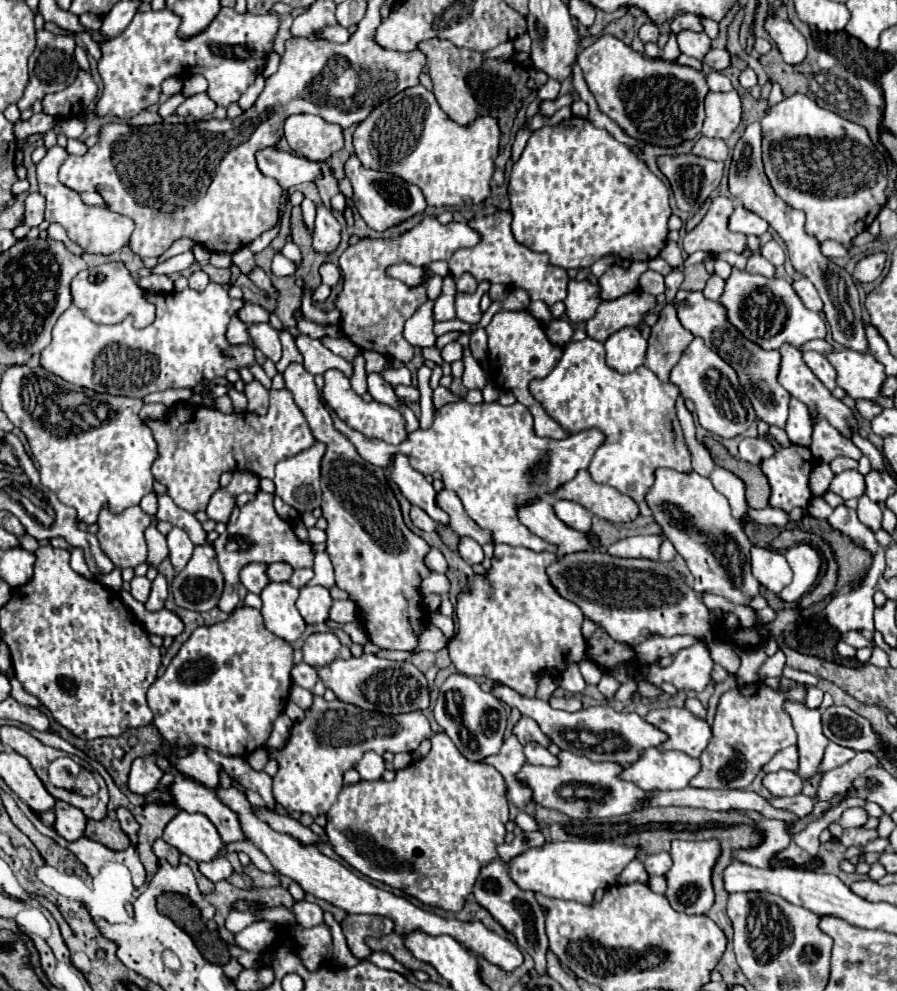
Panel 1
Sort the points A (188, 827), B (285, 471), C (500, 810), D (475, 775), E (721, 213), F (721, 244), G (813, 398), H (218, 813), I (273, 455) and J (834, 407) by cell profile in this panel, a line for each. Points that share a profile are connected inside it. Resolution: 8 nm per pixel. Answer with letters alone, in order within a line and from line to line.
A
B
C D
E F
G J
H
I

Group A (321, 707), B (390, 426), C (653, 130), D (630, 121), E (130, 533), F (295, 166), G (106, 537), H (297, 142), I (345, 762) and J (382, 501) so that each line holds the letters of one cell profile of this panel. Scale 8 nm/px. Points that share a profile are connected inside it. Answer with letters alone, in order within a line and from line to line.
A I
B
C D
E G
F
H
J

